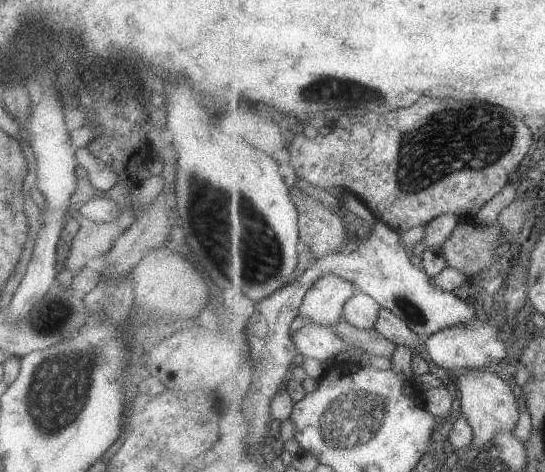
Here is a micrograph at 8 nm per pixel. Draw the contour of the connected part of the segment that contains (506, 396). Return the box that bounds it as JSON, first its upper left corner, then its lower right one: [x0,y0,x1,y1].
[455,369,523,452]

